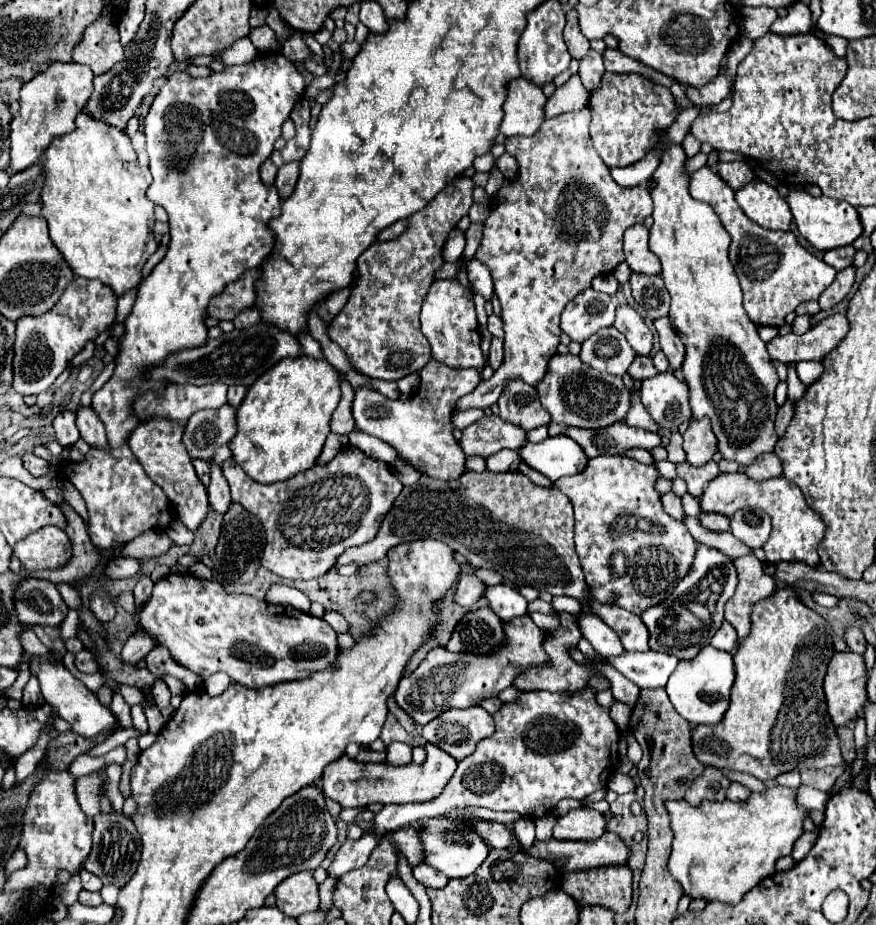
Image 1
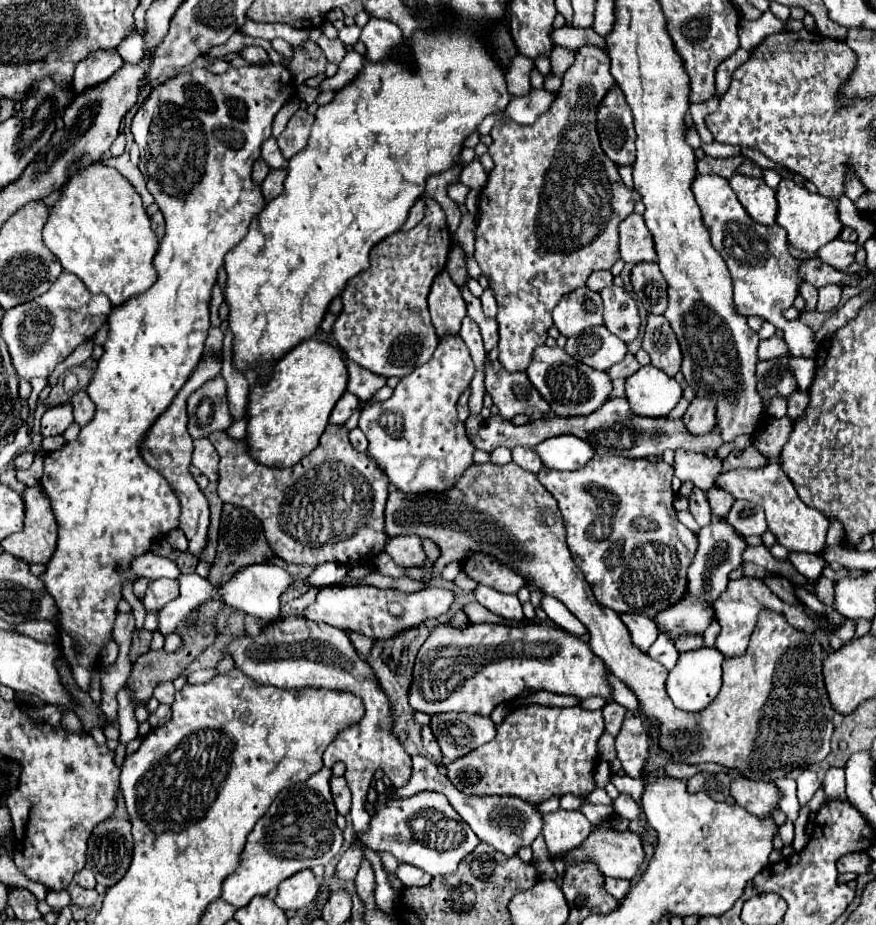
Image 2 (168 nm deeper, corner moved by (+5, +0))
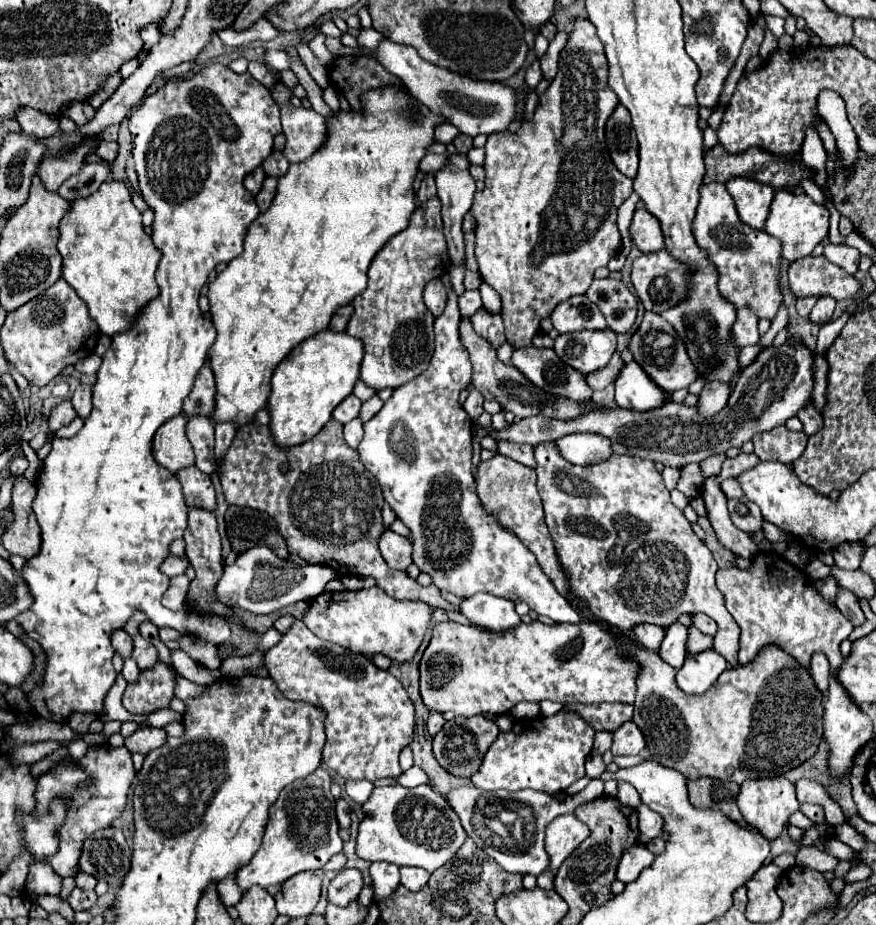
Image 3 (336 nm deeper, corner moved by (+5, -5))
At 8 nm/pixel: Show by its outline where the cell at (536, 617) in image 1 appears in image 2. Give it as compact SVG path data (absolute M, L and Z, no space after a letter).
M660 634L656 638L656 642L648 648L646 652L652 660L660 662L664 668L674 668L676 666L676 660L678 660L678 650L674 648L674 644L670 642L670 638L666 638L666 634Z

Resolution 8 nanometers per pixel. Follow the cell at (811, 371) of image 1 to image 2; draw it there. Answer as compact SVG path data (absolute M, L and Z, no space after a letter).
M790 358L788 360L788 366L790 366L790 372L798 384L798 390L806 392L810 388L810 382L814 378L814 358Z

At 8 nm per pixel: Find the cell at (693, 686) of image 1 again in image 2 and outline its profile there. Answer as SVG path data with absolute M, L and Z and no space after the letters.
M702 646L698 650L682 652L666 680L666 692L670 694L670 700L674 702L674 706L684 712L702 712L720 692L722 662L724 662L724 654L716 648Z

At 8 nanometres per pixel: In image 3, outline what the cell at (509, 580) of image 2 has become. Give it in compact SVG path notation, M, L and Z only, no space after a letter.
M450 273L442 275L442 283L446 287L448 301L444 313L434 323L436 351L432 355L430 367L410 383L404 383L402 387L394 389L392 397L384 403L384 407L370 421L364 423L364 439L356 451L364 467L378 479L386 503L392 507L396 517L410 529L414 563L420 567L422 573L428 573L432 577L432 583L440 591L450 591L462 599L484 591L496 597L510 599L514 603L524 601L532 611L536 611L538 615L546 615L556 623L578 623L582 621L580 615L556 591L556 587L550 583L550 579L538 565L536 557L524 547L524 543L520 543L520 539L510 529L506 531L506 527L502 527L500 521L482 507L476 495L476 481L470 463L472 419L460 407L458 401L460 391L470 383L472 365L468 359L468 351L462 347L458 335L458 295L452 289Z

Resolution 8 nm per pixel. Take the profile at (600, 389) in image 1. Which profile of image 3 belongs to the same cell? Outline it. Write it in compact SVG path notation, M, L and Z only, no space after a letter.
M532 345L520 347L512 355L512 365L536 387L548 393L570 399L592 397L590 387L586 387L584 375L574 371L572 367L566 367L566 363L562 363L552 349L536 349Z

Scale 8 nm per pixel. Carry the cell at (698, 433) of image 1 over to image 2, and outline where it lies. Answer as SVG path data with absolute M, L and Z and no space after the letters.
M694 398L694 402L688 406L686 414L682 416L686 430L692 436L704 436L708 432L714 430L716 422L714 422L714 402L710 400L702 400L702 398Z

